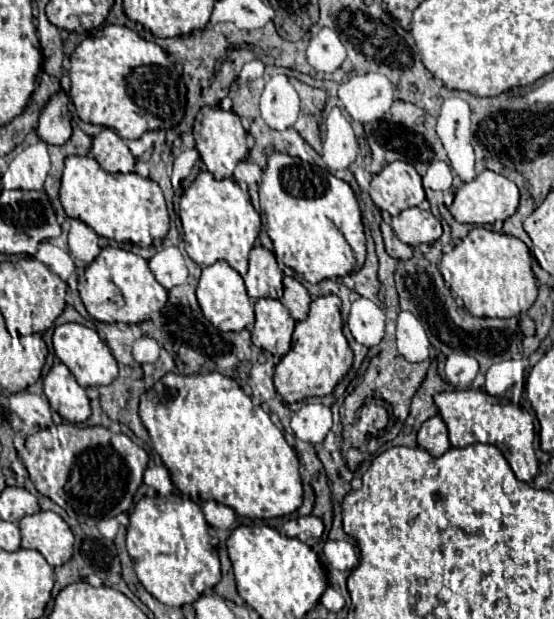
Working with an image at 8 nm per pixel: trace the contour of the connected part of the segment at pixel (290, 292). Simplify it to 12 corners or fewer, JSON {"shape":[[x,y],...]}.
{"shape":[[284,278],[280,300],[306,320],[312,298],[296,278]]}

